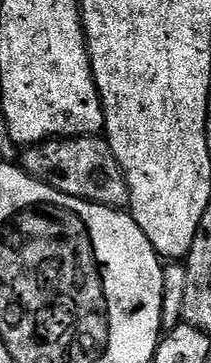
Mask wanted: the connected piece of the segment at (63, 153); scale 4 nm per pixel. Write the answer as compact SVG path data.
M100 136L86 138L61 138L49 140L27 147L22 168L32 178L37 178L50 188L87 202L97 202L100 206L124 208L128 205L128 185L122 168Z

